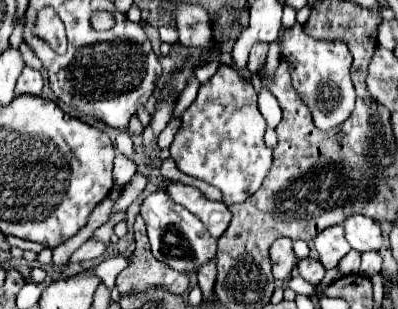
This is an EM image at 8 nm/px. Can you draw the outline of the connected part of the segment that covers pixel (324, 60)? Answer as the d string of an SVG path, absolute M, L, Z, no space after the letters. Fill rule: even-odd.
M295 22L287 30L281 28L277 40L281 42L281 58L289 62L291 68L291 84L301 96L303 104L311 110L315 126L323 132L329 132L345 122L355 108L355 88L349 76L353 56L347 44L339 40L315 40L303 32L303 26L299 22Z

